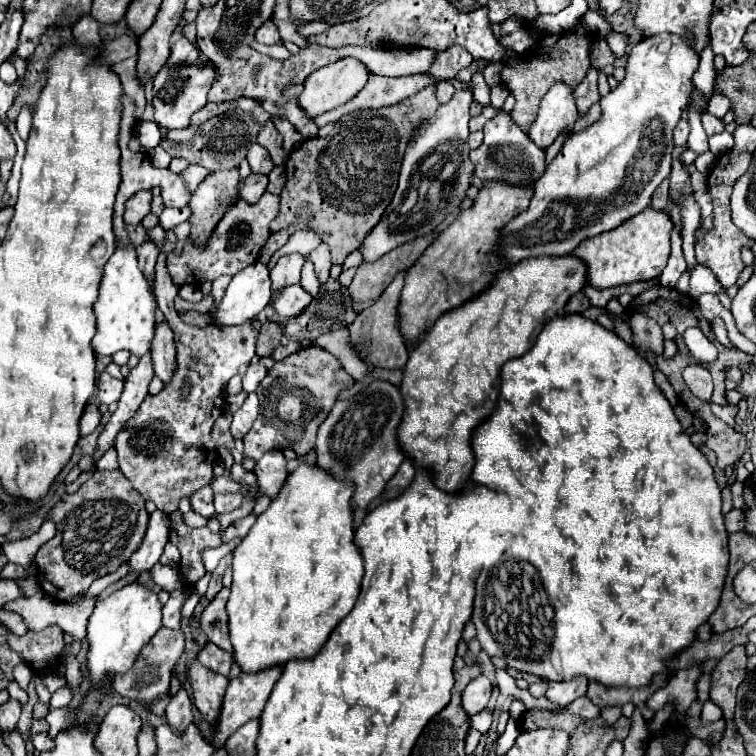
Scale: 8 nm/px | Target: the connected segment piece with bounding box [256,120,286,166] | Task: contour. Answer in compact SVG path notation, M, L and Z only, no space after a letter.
M270 120L258 132L256 142L262 144L270 152L270 156L272 156L272 160L274 160L276 166L282 166L284 164L286 154L284 148L282 148L282 136L280 136L280 132L274 128L274 124Z

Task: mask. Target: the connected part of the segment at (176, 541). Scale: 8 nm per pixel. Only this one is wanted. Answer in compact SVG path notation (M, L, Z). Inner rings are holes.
M178 512L170 514L170 542L180 550L182 560L180 560L180 572L190 582L188 586L194 586L204 574L204 560L202 552L204 548L216 548L222 544L222 536L210 532L208 528L188 528Z

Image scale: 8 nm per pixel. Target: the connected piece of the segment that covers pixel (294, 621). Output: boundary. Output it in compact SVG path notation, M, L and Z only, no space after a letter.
M300 464L270 508L258 516L248 536L234 550L232 588L226 604L234 662L246 674L270 666L284 666L290 660L308 660L320 652L330 632L354 608L362 582L362 556L354 546L350 498L354 484L338 482L318 466Z

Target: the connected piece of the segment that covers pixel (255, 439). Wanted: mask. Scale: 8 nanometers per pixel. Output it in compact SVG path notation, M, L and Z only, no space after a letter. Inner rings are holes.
M308 346L290 354L288 358L274 364L268 376L256 388L260 398L260 414L252 426L252 430L242 438L244 440L244 456L258 462L268 450L284 450L290 448L298 456L306 456L314 448L314 436L326 412L338 400L338 394L346 388L354 386L354 378L342 368L338 358L330 352ZM302 390L308 390L308 400L304 400Z

